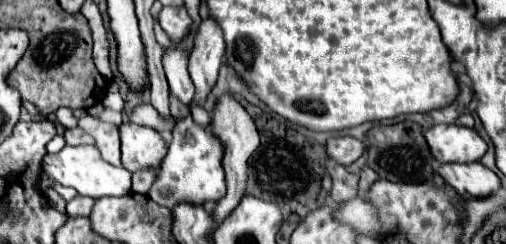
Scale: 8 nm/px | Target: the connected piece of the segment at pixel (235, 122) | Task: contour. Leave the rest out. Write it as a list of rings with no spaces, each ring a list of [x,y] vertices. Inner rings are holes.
[[[225,95],[219,99],[217,107],[213,109],[213,119],[211,119],[211,131],[223,139],[225,143],[225,179],[227,179],[227,195],[217,201],[215,209],[213,209],[213,219],[215,223],[223,223],[225,217],[239,205],[239,201],[245,195],[245,183],[249,177],[249,157],[253,155],[253,151],[259,147],[259,133],[255,129],[255,123],[251,121],[251,117],[247,115],[247,111],[231,97]]]

